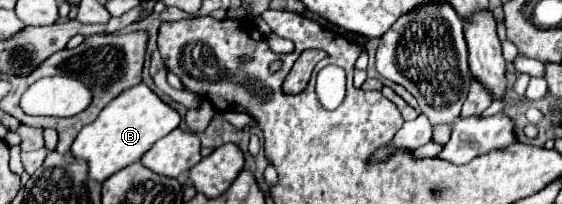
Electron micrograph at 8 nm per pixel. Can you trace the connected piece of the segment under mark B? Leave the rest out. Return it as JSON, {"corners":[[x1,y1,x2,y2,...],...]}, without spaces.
{"corners":[[139,83,119,93,93,123,85,125,71,151,75,157,87,159,91,179,105,181,115,171,139,161,151,149,151,143,157,143,161,137,171,133,179,121,181,115,173,107,163,103,145,83]]}

